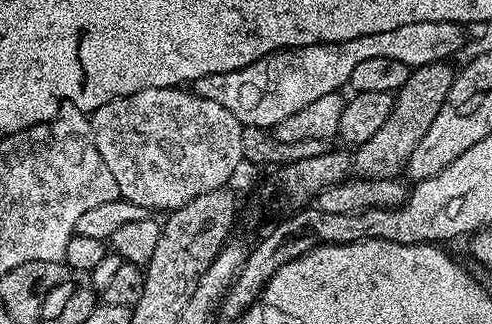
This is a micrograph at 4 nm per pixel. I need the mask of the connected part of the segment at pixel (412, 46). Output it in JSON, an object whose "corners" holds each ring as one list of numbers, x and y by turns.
{"corners":[[411,22,410,24,401,24,396,30,383,30,381,34,367,34,363,38,351,38,347,42,339,42,338,44,312,44,302,48,280,48,278,52,272,52,269,56,264,56,262,60,251,62,251,66,243,66,239,70,231,70,227,74,207,74,203,78,194,80,191,84,191,90,199,98,211,98,211,102,219,102,219,106,227,106,227,110,231,110,231,114,235,114,235,118,242,126,271,130,279,122,283,122,283,118,291,118,291,114,299,114,299,110,303,110,303,106,311,106,311,102,316,102,319,98,323,98,323,94,341,92,348,85,351,73,355,71,355,66,359,66,359,62,364,62,367,58,396,58,399,62,407,65,410,70,419,66,445,62,453,58,449,56,455,55,464,46,465,32,466,29,455,22]]}

